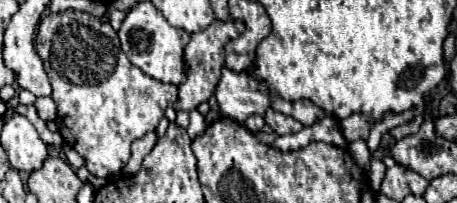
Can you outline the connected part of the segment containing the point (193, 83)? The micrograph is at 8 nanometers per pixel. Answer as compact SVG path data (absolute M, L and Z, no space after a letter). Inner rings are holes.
M214 21L210 27L198 31L192 35L190 43L186 45L184 59L186 59L186 81L178 87L180 95L176 101L176 111L186 111L190 113L196 109L200 103L208 101L210 95L214 93L218 81L220 81L220 71L224 67L224 45L244 33L244 23L242 21Z

